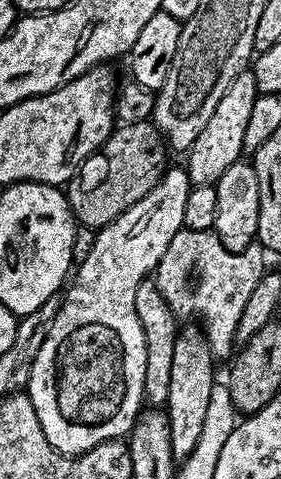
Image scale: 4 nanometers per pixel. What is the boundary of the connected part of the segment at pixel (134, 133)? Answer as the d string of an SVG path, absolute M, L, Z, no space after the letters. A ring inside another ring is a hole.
M149 120L114 127L103 147L82 162L81 170L67 185L74 221L86 228L100 230L119 218L119 214L135 206L139 198L160 182L167 167L165 152L167 145L161 138L161 132Z

